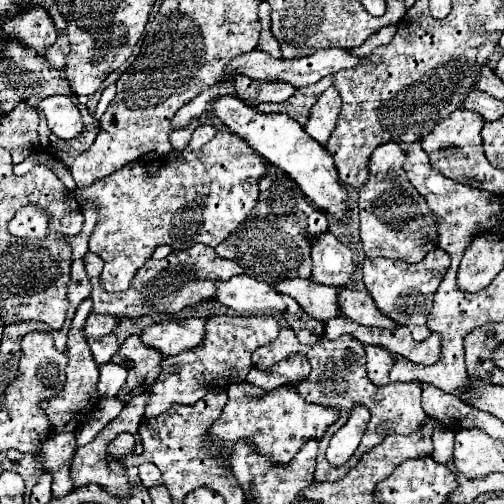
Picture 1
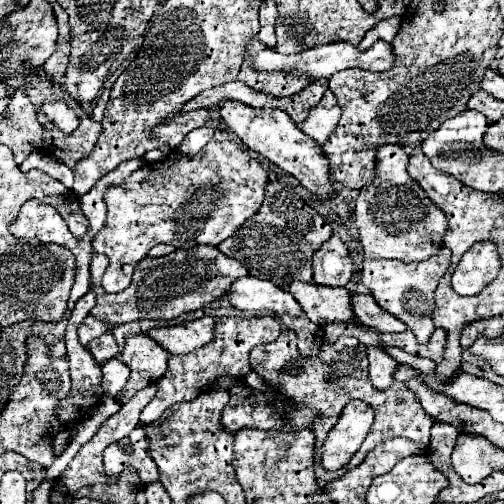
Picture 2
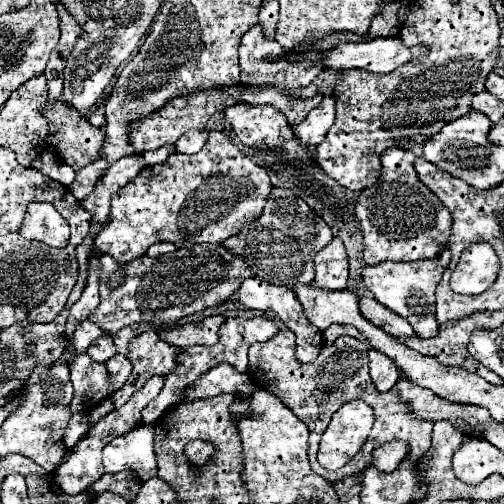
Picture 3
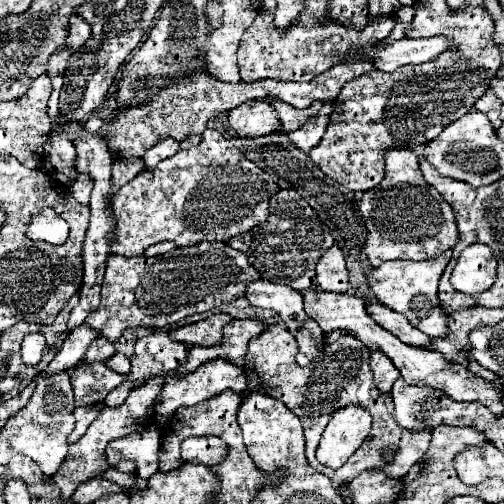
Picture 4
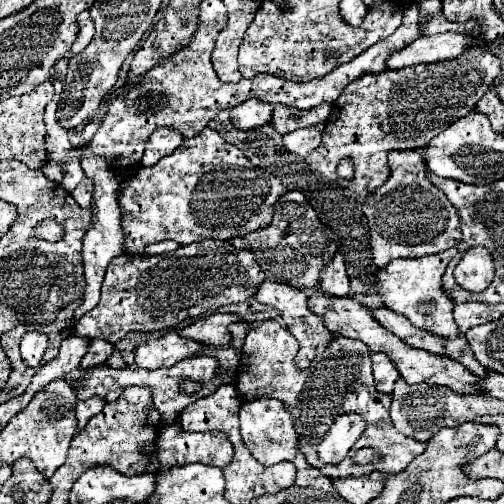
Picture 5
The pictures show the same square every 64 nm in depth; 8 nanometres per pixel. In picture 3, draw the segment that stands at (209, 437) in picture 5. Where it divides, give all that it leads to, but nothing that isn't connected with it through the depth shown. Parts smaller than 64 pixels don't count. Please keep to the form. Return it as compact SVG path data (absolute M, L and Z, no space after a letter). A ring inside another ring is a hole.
M192 440L184 448L184 456L190 460L190 464L204 466L216 456L216 446L210 444L210 442L204 442L204 440Z

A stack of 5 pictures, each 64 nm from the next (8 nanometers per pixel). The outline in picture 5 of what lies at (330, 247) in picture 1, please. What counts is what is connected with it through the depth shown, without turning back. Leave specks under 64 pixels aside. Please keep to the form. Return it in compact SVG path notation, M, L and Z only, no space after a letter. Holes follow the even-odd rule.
M340 254L334 256L334 260L330 262L330 266L324 268L322 276L320 276L320 288L330 294L330 296L348 296L350 290L350 280L344 268L344 260Z

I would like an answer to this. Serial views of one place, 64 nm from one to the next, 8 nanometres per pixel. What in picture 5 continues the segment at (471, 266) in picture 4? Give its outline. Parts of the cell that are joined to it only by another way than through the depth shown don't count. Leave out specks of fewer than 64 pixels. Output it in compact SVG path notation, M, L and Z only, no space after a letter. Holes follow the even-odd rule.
M484 246L470 248L456 266L454 278L462 288L470 292L482 292L484 288L488 288L494 278L494 264L490 252Z

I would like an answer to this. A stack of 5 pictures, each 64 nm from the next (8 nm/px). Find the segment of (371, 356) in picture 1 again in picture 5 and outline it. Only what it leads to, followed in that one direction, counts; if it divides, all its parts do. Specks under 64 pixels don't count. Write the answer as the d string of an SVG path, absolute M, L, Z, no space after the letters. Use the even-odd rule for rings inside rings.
M382 352L372 354L372 372L374 372L376 390L382 392L382 394L390 394L394 384L396 384L396 380L400 378L396 366Z

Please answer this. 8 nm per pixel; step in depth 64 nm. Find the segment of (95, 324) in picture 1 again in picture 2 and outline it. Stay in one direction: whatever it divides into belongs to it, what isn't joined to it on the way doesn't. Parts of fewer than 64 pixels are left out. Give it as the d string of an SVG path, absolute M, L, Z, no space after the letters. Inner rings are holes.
M88 316L88 318L80 324L80 328L78 328L78 340L80 340L82 346L88 346L90 340L102 336L104 332L108 332L108 326L106 326L106 324L100 324L94 316Z

